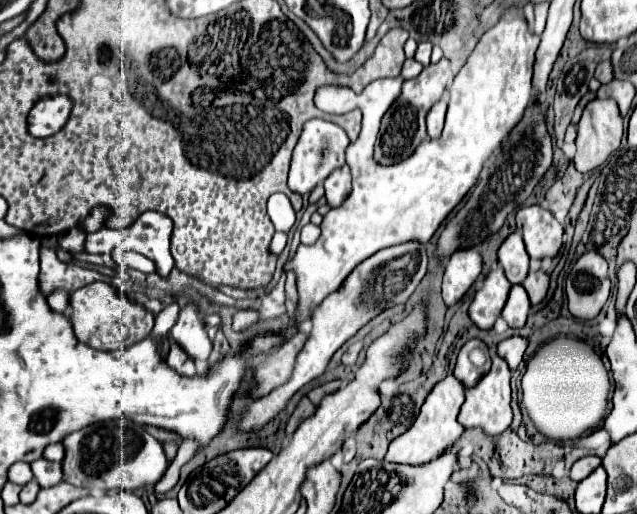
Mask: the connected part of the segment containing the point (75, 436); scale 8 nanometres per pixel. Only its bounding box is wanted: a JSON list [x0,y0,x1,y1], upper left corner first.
[63,420,167,490]

